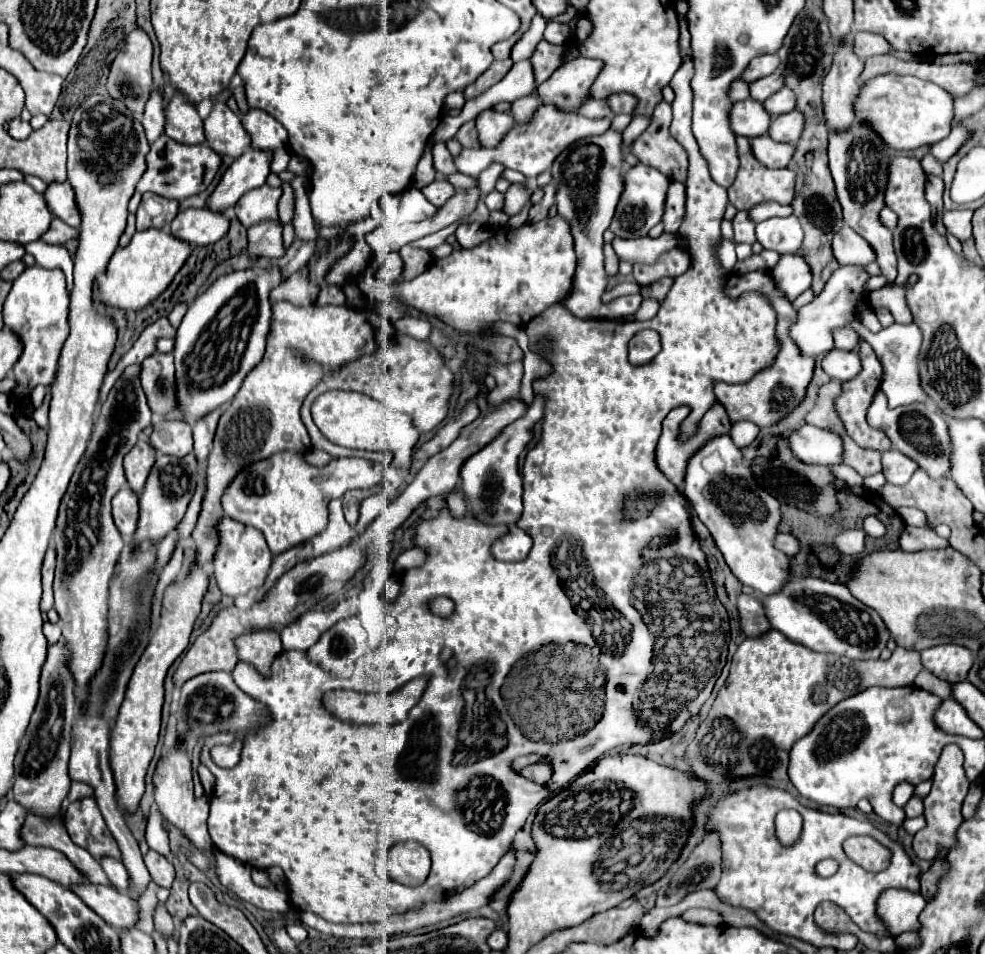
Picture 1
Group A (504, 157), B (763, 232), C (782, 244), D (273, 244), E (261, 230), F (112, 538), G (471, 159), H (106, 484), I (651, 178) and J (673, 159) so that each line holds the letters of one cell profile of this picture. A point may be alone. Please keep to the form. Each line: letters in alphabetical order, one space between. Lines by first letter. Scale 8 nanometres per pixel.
A G
B C
D E
F H
I
J

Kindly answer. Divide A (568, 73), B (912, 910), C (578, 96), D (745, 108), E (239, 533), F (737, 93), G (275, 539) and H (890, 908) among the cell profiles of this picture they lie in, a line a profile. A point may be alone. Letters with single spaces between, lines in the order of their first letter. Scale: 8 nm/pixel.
A C
B H
D
E
F
G

